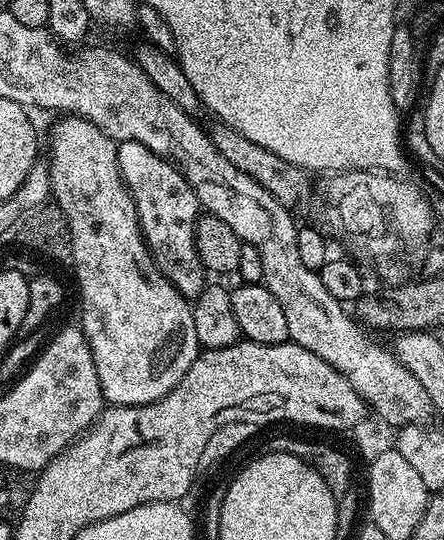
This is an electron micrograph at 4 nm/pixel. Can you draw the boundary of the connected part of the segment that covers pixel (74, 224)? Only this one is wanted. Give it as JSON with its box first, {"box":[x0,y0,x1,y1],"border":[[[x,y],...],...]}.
{"box":[47,116,202,406],"border":[[[60,116],[52,126],[52,158],[47,159],[48,171],[50,172],[50,184],[52,185],[52,198],[59,206],[65,216],[69,226],[69,236],[72,238],[72,261],[71,265],[76,266],[76,282],[80,285],[80,322],[79,325],[84,331],[86,340],[92,349],[94,356],[94,368],[98,368],[98,384],[102,384],[105,403],[114,406],[145,406],[151,402],[157,402],[162,396],[166,396],[186,376],[190,364],[194,364],[197,354],[202,347],[198,340],[198,332],[194,332],[194,316],[192,315],[192,302],[162,276],[162,272],[156,267],[156,261],[152,259],[152,254],[148,250],[148,245],[144,243],[144,233],[140,230],[140,221],[136,205],[132,199],[132,194],[126,188],[122,180],[122,172],[118,168],[118,143],[102,128],[95,126],[90,120],[79,116]]]}

